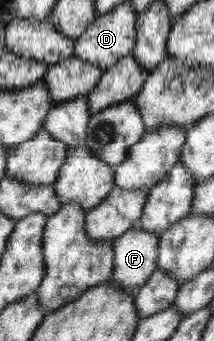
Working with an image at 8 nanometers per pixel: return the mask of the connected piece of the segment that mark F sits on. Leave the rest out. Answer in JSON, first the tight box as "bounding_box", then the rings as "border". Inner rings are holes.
{"bounding_box":[109,226,159,291],"border":[[[136,226],[116,237],[112,244],[114,268],[109,280],[125,291],[136,290],[145,285],[156,270],[159,233]]]}

